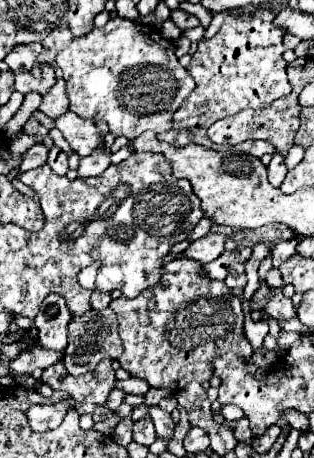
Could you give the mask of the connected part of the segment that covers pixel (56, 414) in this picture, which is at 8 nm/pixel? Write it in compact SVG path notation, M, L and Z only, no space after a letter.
M68 402L38 404L38 406L34 406L34 410L28 410L28 422L38 432L52 430L52 428L56 428L62 422L62 418L64 418L68 408L70 408Z

